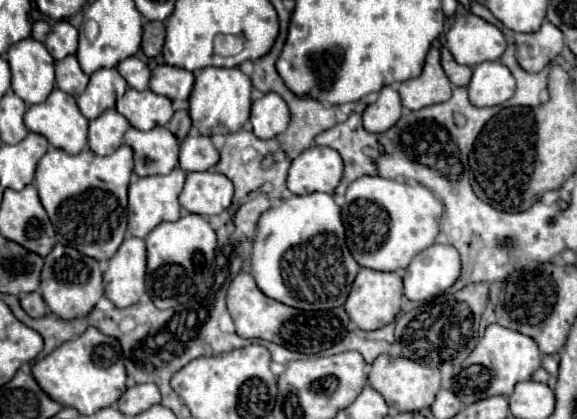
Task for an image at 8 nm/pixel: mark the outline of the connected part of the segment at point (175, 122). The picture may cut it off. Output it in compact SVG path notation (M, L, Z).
M177 110L171 118L171 122L167 124L167 128L179 138L179 142L191 132L191 118L187 114L187 110Z

